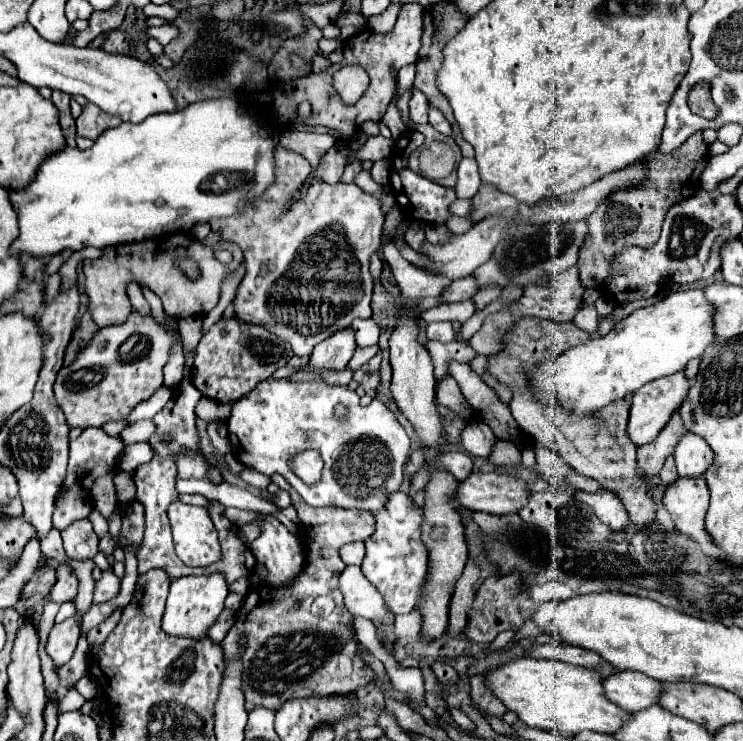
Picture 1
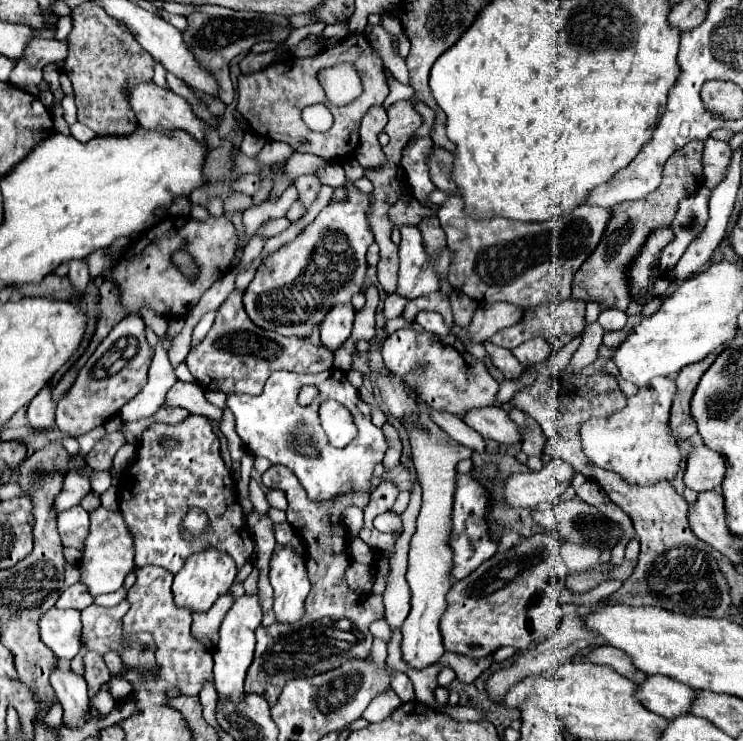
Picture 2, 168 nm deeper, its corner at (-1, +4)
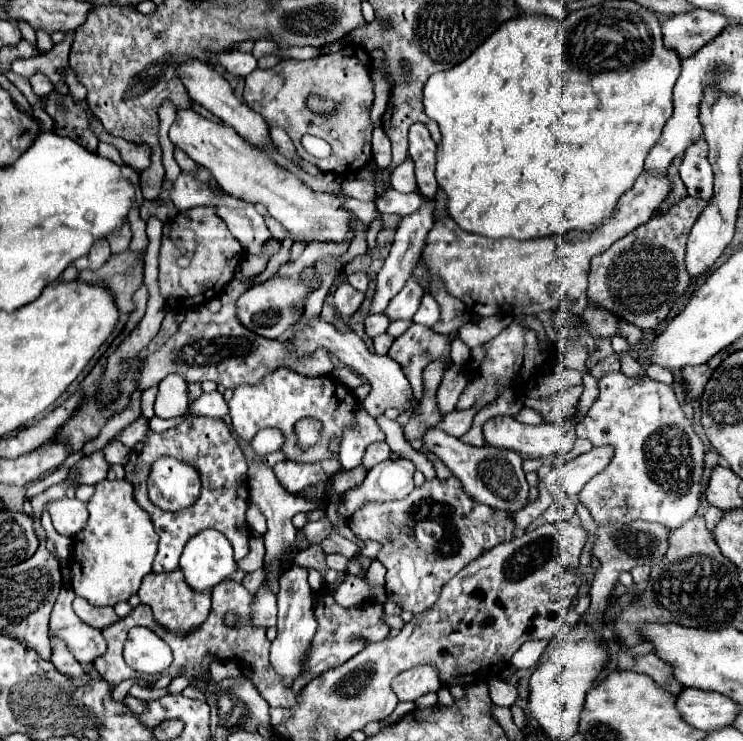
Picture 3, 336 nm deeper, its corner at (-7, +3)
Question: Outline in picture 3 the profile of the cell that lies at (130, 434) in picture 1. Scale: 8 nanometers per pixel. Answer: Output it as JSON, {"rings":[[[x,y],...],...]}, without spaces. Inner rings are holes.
{"rings":[[[93,452],[91,456],[81,458],[77,464],[73,464],[67,472],[65,482],[77,482],[77,484],[97,484],[103,478],[107,478],[109,464],[105,462],[103,452]]]}

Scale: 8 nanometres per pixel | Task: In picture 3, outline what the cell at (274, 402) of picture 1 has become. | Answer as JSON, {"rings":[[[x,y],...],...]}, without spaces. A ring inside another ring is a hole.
{"rings":[[[283,366],[267,374],[261,384],[237,386],[233,392],[233,398],[229,400],[229,410],[231,410],[229,414],[233,420],[235,432],[243,440],[251,440],[261,428],[281,428],[287,436],[287,442],[283,446],[287,460],[315,462],[331,456],[331,452],[327,452],[327,440],[331,440],[331,436],[343,436],[343,428],[353,422],[357,406],[359,406],[357,398],[335,378],[307,378]],[[301,418],[315,418],[323,426],[321,440],[307,450],[299,448],[297,436],[295,436],[295,424]]]}

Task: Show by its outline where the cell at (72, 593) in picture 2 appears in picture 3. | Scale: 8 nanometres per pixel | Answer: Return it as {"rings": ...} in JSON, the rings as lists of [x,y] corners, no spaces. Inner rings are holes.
{"rings":[[[75,598],[73,610],[85,624],[89,624],[97,630],[103,630],[119,620],[119,616],[115,614],[113,608],[91,608],[91,604],[87,604],[87,600],[83,600],[83,598]]]}

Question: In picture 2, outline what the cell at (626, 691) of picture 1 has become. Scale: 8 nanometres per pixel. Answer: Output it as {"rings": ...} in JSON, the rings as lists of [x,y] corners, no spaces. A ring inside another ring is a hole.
{"rings":[[[649,675],[635,695],[649,711],[671,719],[689,713],[695,691],[665,675]]]}

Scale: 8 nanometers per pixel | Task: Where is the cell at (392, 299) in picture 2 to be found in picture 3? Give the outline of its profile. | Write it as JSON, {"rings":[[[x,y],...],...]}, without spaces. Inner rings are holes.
{"rings":[[[379,314],[379,316],[369,316],[369,318],[365,320],[365,334],[367,334],[369,338],[375,338],[375,336],[383,334],[383,332],[387,330],[387,326],[389,326],[387,316],[383,316],[383,314]]]}

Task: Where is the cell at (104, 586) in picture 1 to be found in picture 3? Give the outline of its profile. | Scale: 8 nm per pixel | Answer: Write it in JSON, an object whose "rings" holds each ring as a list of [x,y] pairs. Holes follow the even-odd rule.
{"rings":[[[101,480],[95,484],[95,494],[87,502],[87,526],[73,536],[71,556],[71,588],[77,596],[93,606],[115,606],[137,594],[143,576],[151,572],[157,554],[157,532],[151,516],[135,504],[133,488],[127,480]]]}

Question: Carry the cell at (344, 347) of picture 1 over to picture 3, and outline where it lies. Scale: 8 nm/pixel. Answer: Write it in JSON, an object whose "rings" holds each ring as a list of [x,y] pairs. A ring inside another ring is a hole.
{"rings":[[[341,282],[335,288],[333,304],[335,304],[335,310],[339,316],[343,316],[343,318],[353,316],[355,310],[361,306],[361,302],[363,302],[363,294],[359,290],[355,290],[349,282]]]}

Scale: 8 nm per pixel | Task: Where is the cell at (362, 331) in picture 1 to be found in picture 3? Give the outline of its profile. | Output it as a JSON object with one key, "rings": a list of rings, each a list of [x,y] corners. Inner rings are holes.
{"rings":[[[353,272],[353,274],[347,276],[347,282],[349,282],[355,290],[365,292],[365,290],[367,290],[367,284],[369,284],[369,278],[367,278],[365,272]]]}

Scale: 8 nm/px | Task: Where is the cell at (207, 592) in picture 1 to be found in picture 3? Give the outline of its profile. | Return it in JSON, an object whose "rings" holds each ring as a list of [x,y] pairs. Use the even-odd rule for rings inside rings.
{"rings":[[[203,530],[185,544],[179,568],[195,590],[213,590],[225,576],[237,570],[229,540],[215,530]]]}

